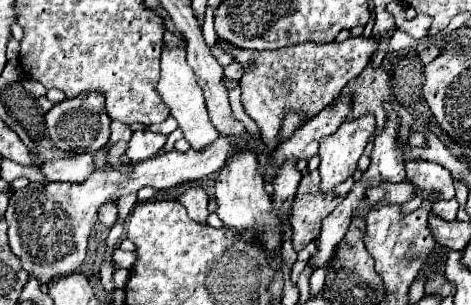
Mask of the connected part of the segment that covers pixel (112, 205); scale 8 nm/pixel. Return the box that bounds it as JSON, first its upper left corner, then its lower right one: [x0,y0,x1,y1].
[98,202,118,228]

